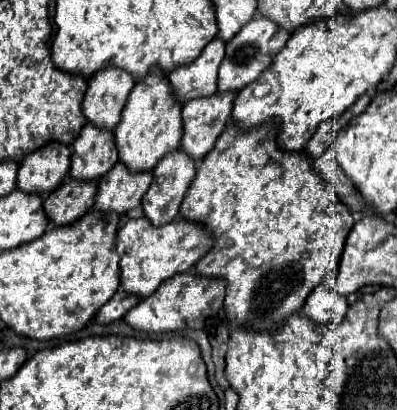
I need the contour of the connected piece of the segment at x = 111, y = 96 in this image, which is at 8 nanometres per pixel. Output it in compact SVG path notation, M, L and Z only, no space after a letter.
M116 67L98 71L98 75L88 81L88 91L82 101L86 121L98 129L112 131L120 123L120 113L134 85L132 75Z

